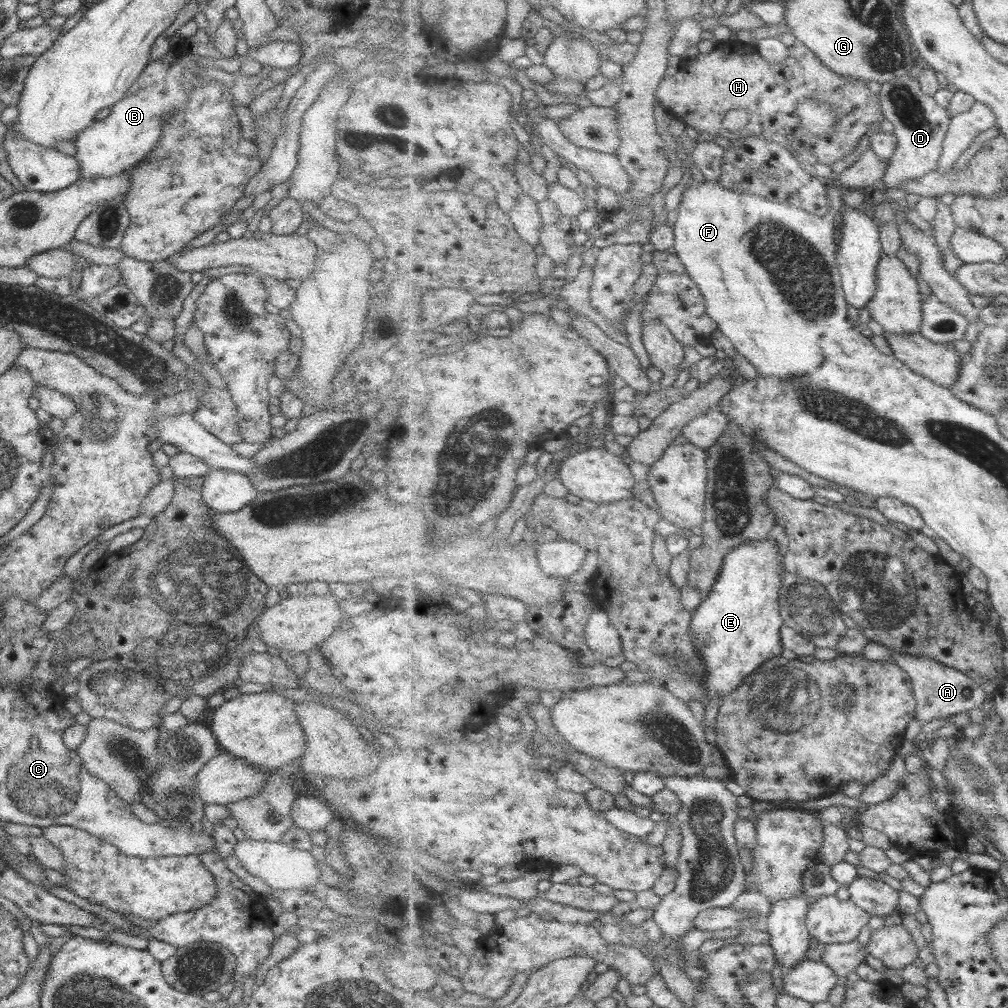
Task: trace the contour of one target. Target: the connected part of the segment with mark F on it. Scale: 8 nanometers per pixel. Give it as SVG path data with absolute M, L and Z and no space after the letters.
M707 180L702 183L693 181L690 185L686 185L682 193L682 199L673 215L675 218L673 227L676 236L674 249L681 263L687 268L690 277L702 290L706 298L708 315L719 325L720 332L729 338L739 354L743 355L755 367L758 375L777 377L780 381L788 381L795 377L815 374L825 364L826 356L831 356L833 352L837 352L837 354L845 352L845 332L857 332L858 323L852 323L849 320L849 314L847 314L848 301L844 293L841 266L836 259L839 252L837 250L837 240L835 240L838 215L831 214L822 217L787 203L772 201L753 193L737 192L721 186L717 181Z

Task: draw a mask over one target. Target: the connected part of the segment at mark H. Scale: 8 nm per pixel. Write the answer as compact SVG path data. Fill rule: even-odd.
M730 41L730 46L723 46L719 50L712 50L706 54L697 54L693 61L689 62L689 68L681 70L674 75L664 77L656 92L657 104L664 107L682 122L698 131L709 134L720 134L729 141L747 136L766 138L768 141L778 142L785 151L791 151L795 156L799 149L809 149L817 158L819 163L831 166L847 154L851 154L861 138L869 133L881 122L887 120L884 116L882 104L878 96L871 92L865 82L852 76L845 76L833 72L828 68L807 46L797 42L790 47L790 56L783 64L771 64L759 53L755 52L753 46L748 46ZM807 96L816 96L822 100L828 100L836 110L841 113L840 123L829 137L815 136L813 132L805 130L797 116L798 103ZM735 108L747 109L750 115L749 126L741 132L731 132L724 128L723 120L729 110Z

